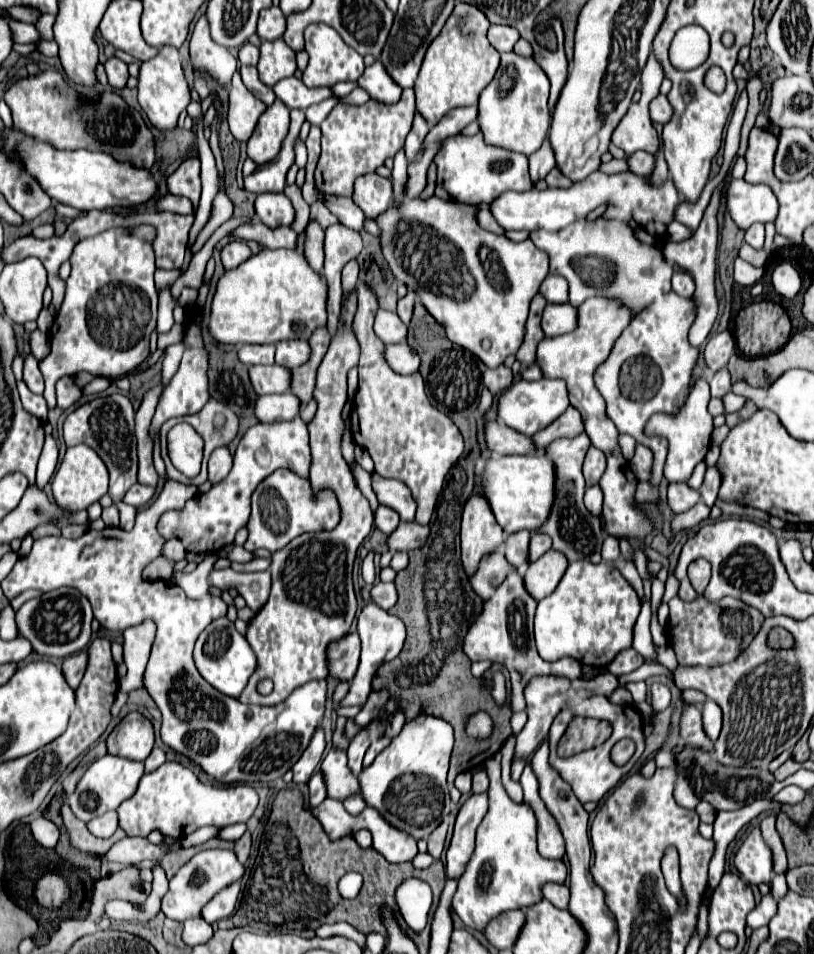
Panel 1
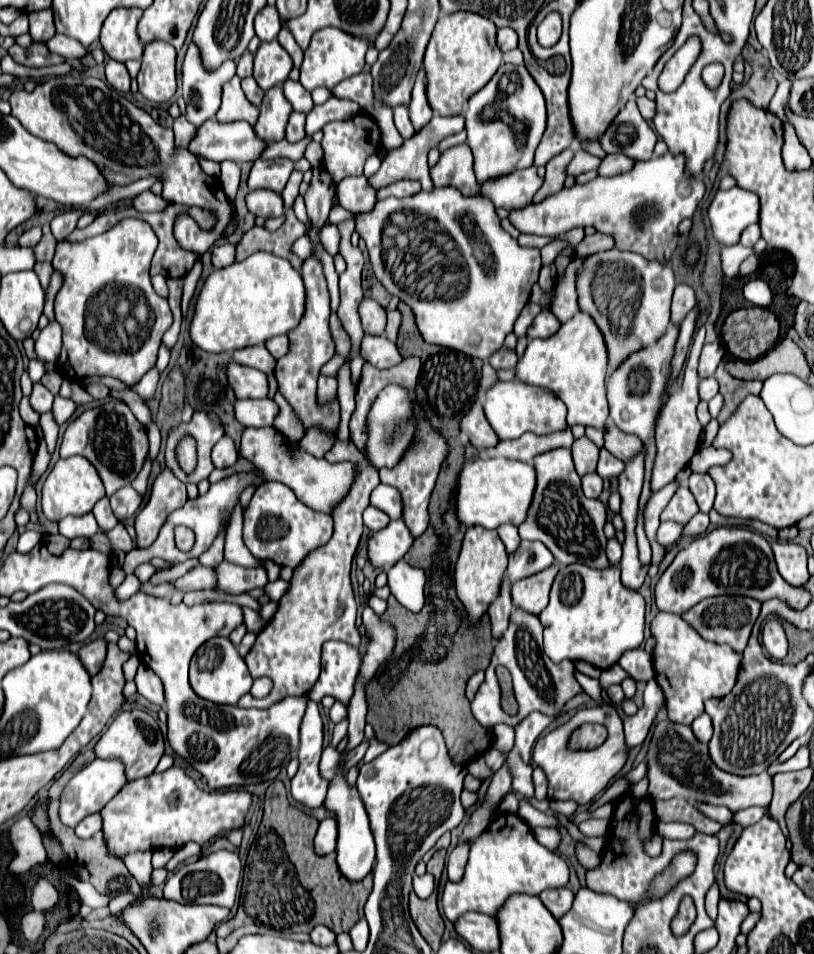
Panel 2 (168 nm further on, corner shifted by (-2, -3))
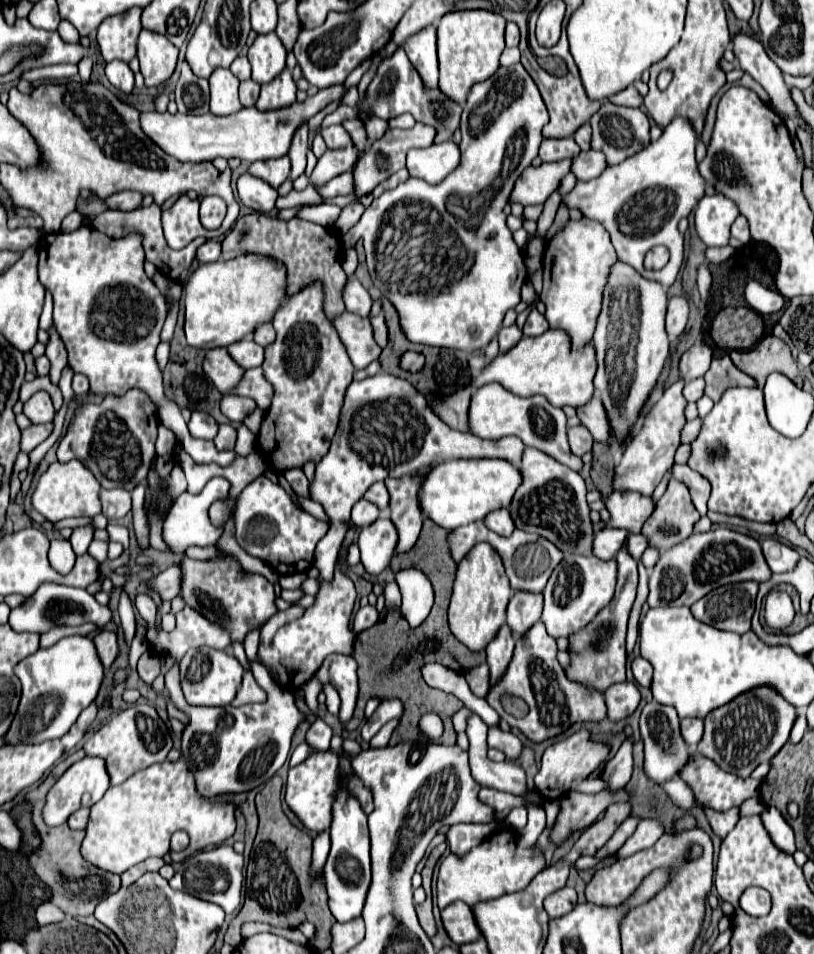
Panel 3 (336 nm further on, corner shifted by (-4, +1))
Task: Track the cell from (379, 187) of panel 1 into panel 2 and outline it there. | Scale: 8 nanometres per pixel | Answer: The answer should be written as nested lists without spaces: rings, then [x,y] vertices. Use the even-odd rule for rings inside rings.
[[[349,176],[337,184],[337,200],[349,212],[367,212],[375,206],[375,190],[369,188],[365,176]]]

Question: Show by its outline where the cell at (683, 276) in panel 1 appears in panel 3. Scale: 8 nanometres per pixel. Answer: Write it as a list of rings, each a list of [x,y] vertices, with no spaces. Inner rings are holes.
[[[673,296],[669,300],[669,308],[667,308],[667,334],[669,334],[671,342],[675,342],[679,338],[679,334],[685,330],[687,318],[689,318],[687,298],[685,296]]]

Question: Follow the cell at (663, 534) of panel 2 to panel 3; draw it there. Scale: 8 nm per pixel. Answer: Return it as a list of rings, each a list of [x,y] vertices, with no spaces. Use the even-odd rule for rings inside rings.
[[[643,534],[629,536],[629,552],[631,552],[631,556],[635,556],[635,560],[641,558],[641,554],[647,550],[647,546],[649,546],[647,536],[643,536]]]

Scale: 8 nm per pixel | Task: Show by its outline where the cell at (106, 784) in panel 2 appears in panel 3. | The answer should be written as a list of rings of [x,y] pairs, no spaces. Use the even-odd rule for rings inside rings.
[[[85,756],[83,760],[75,762],[57,782],[55,786],[49,790],[47,794],[47,804],[43,808],[43,818],[47,824],[51,826],[59,826],[59,824],[65,824],[67,818],[83,808],[83,806],[93,806],[103,794],[105,790],[109,788],[109,772],[105,768],[105,760],[97,758],[97,756]]]

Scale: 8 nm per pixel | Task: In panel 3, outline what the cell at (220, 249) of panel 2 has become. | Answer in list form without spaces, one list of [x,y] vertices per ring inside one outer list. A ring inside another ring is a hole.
[[[207,240],[197,252],[199,262],[217,262],[219,258],[221,258],[221,242],[219,240]]]

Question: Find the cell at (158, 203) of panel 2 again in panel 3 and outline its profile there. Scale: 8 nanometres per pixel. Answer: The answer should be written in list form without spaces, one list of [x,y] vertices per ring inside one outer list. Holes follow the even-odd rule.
[[[125,190],[125,192],[105,198],[105,204],[113,210],[135,210],[141,206],[141,202],[143,202],[143,194],[133,192],[133,190]]]

